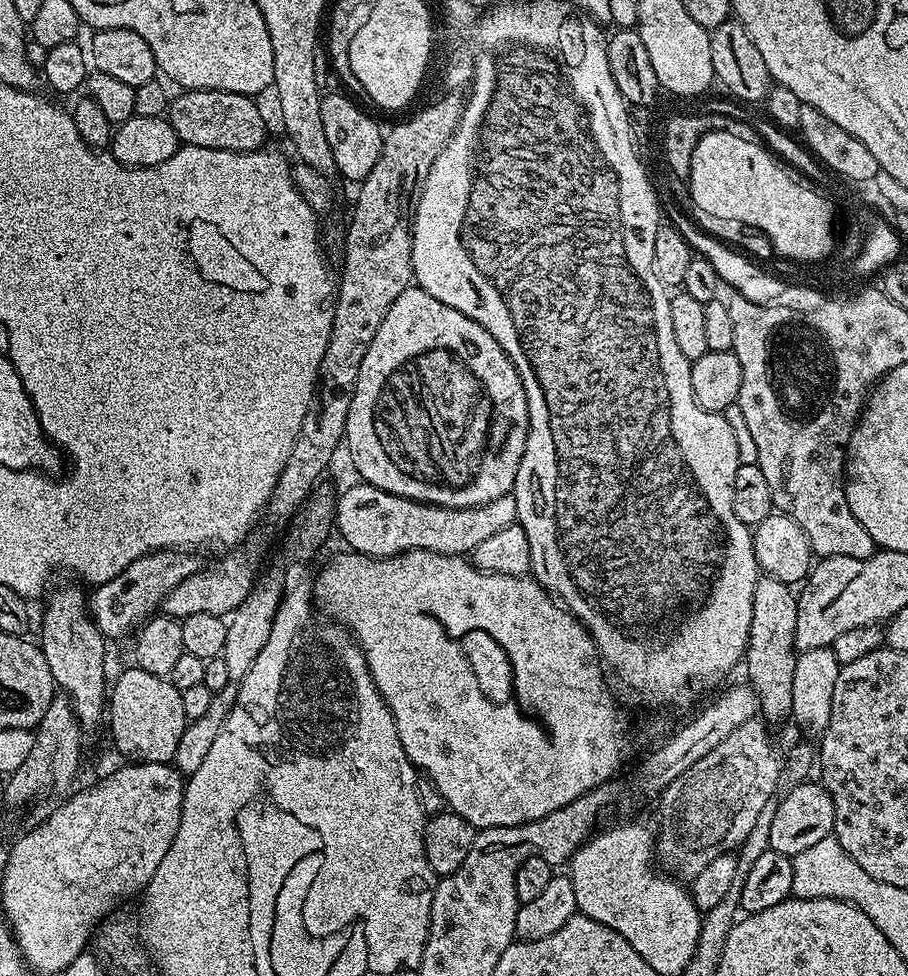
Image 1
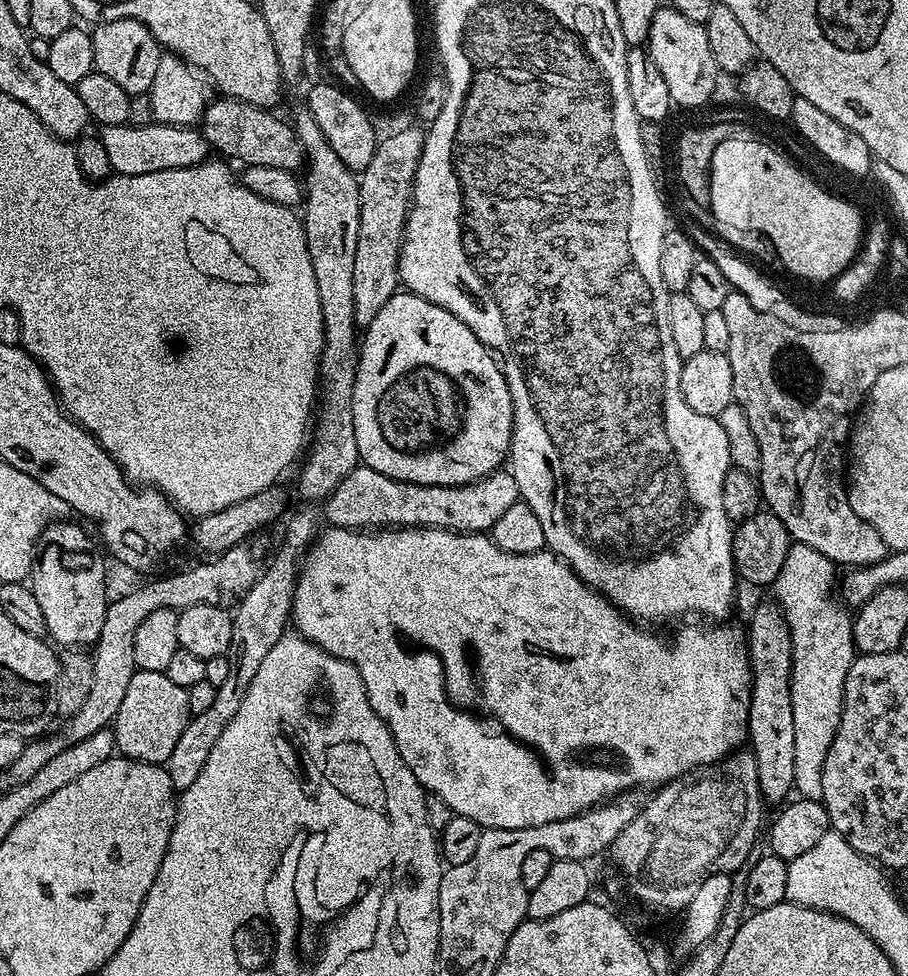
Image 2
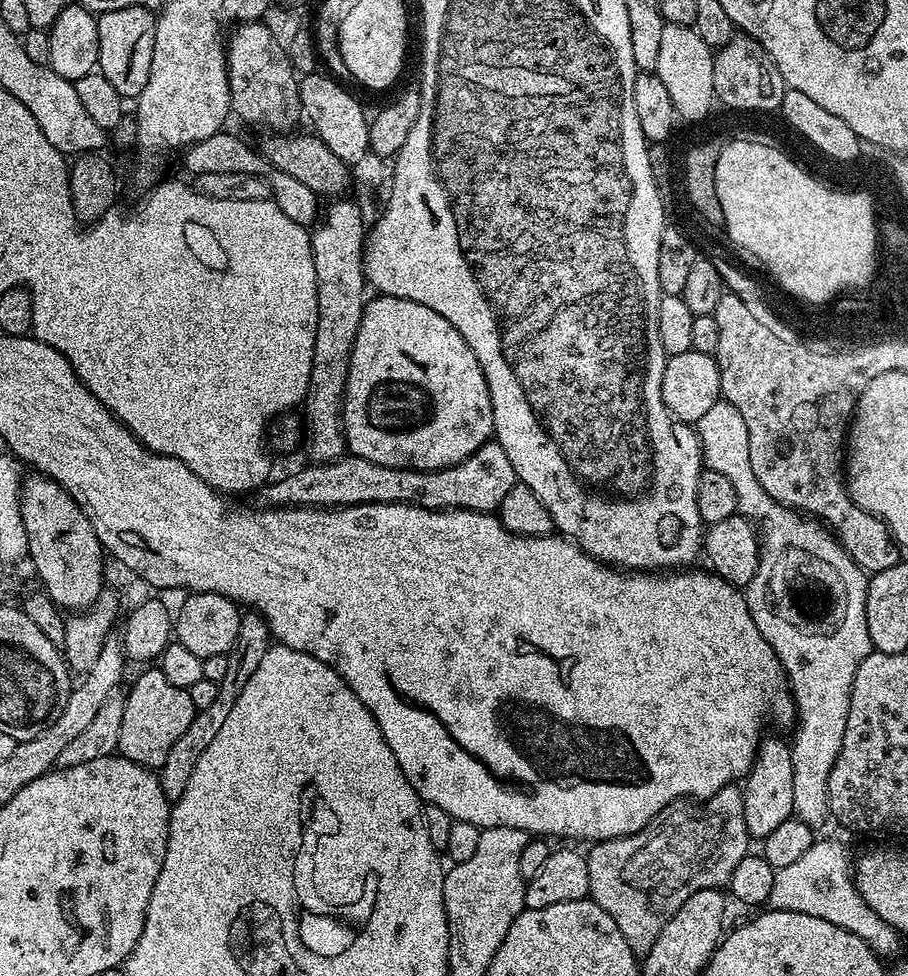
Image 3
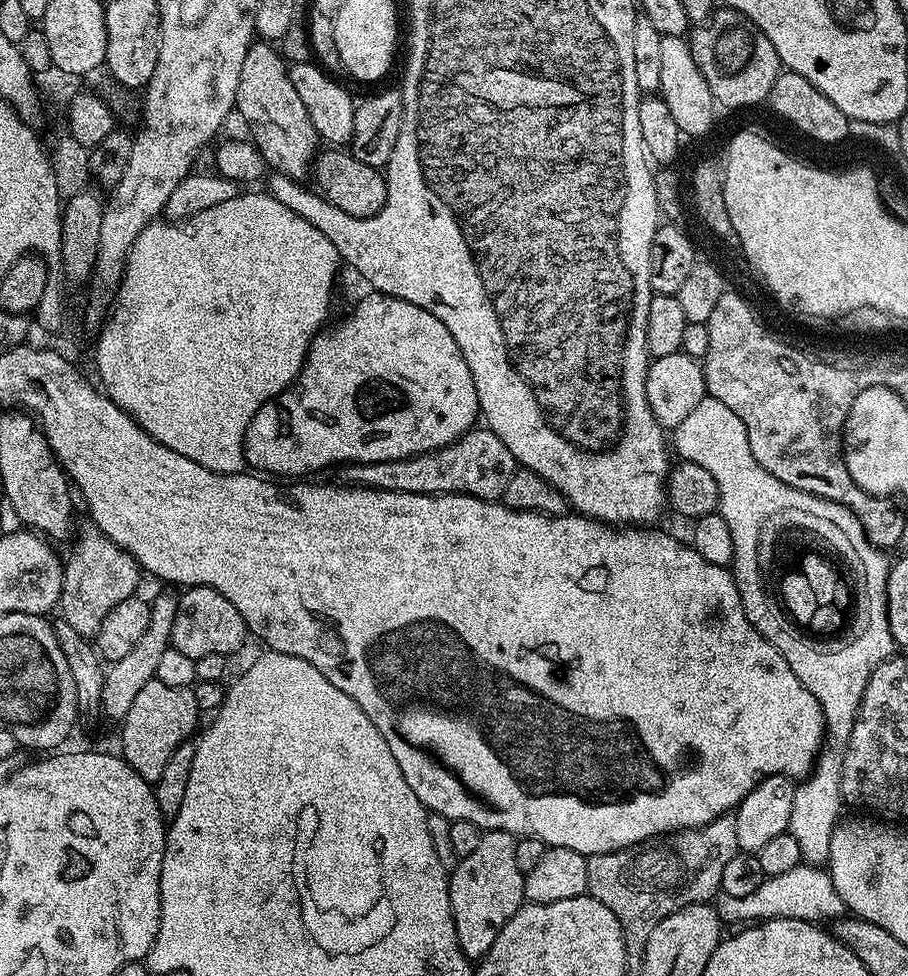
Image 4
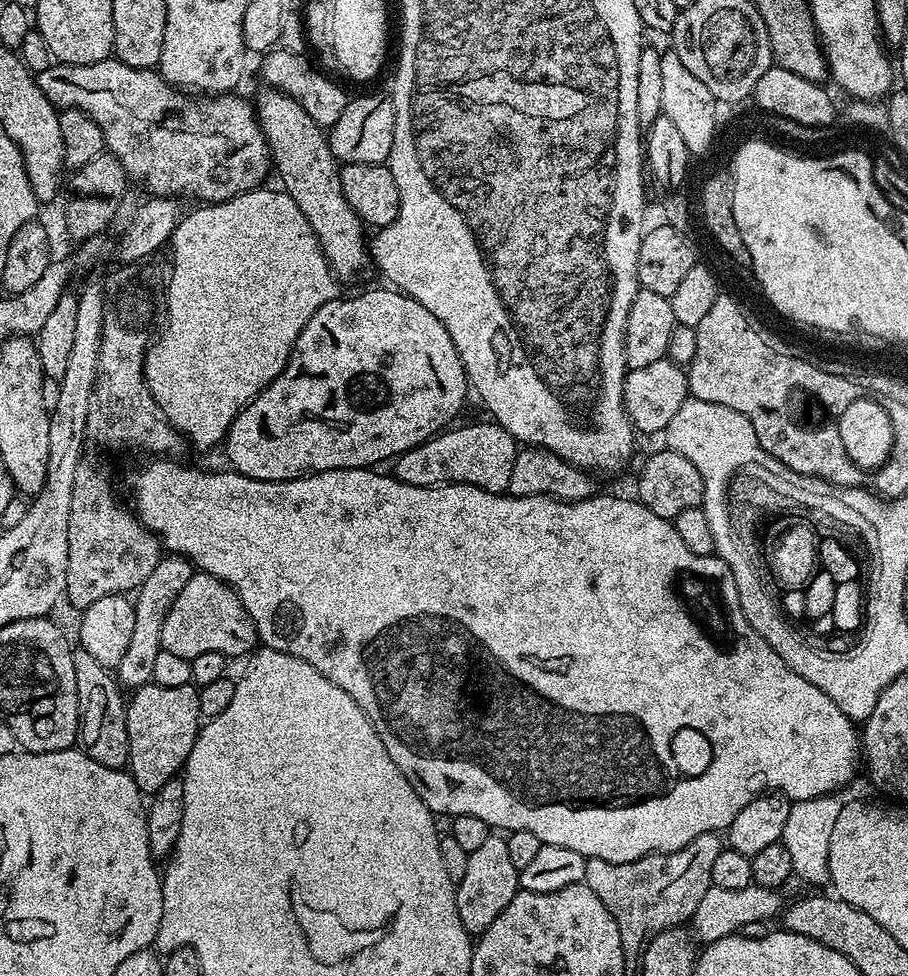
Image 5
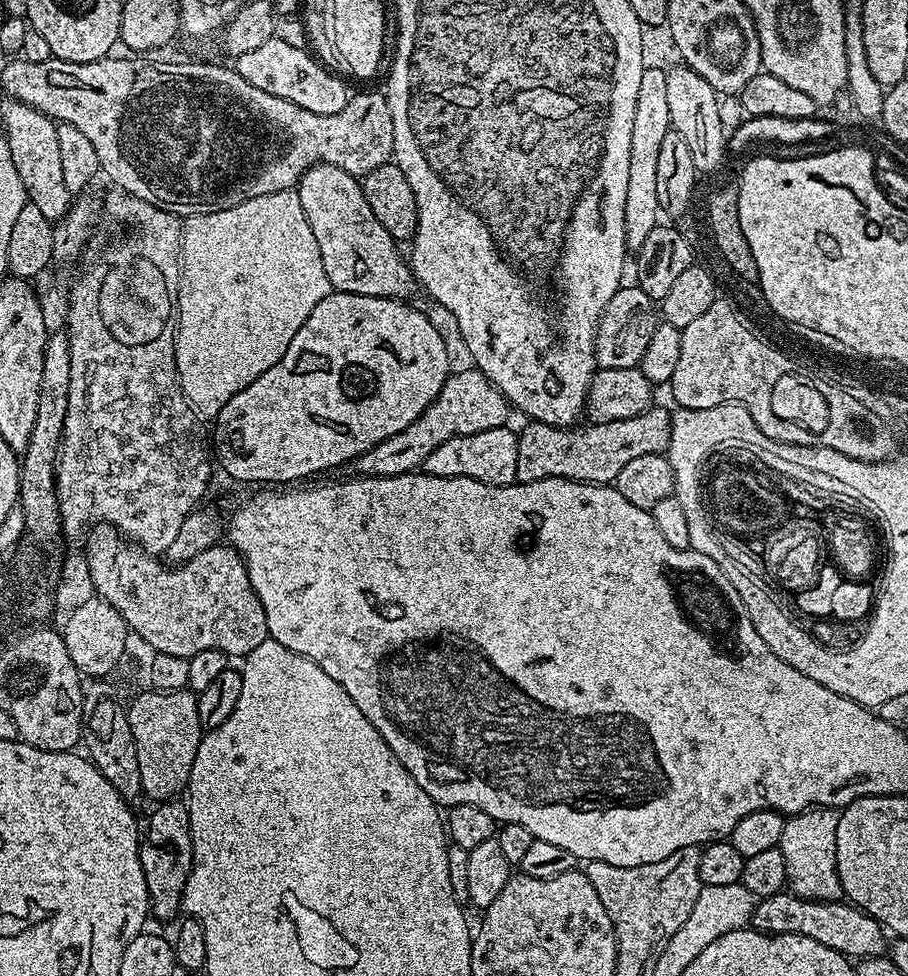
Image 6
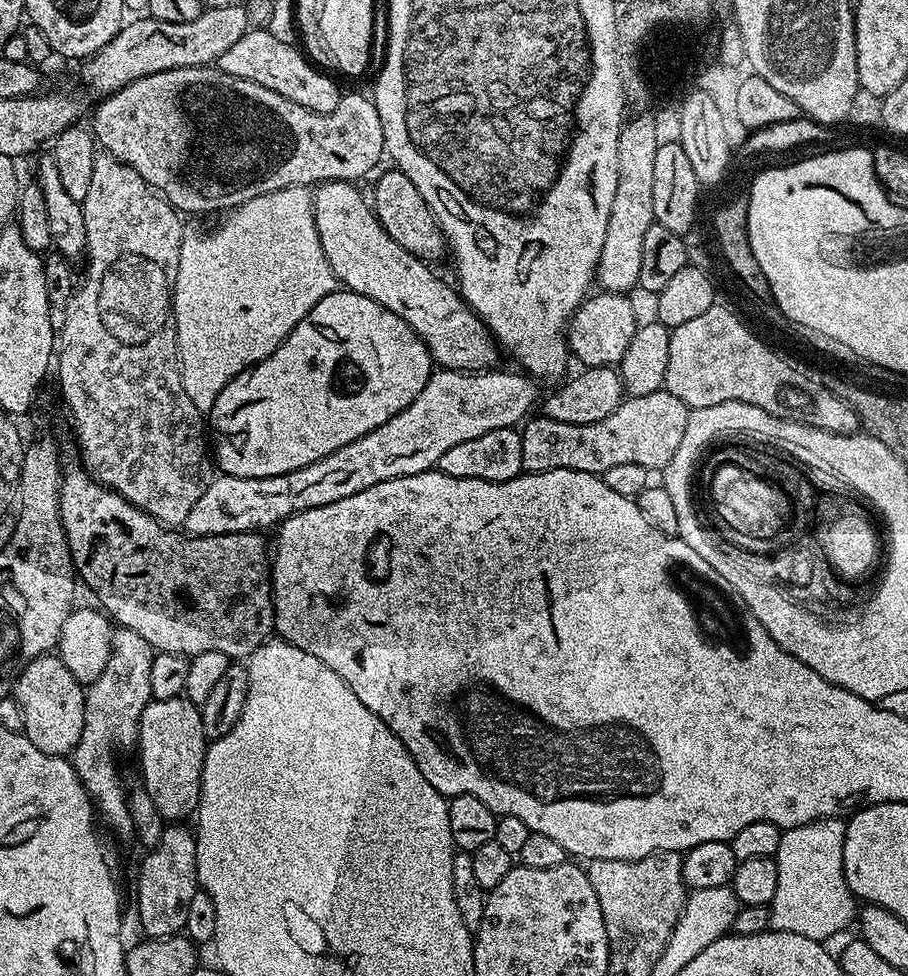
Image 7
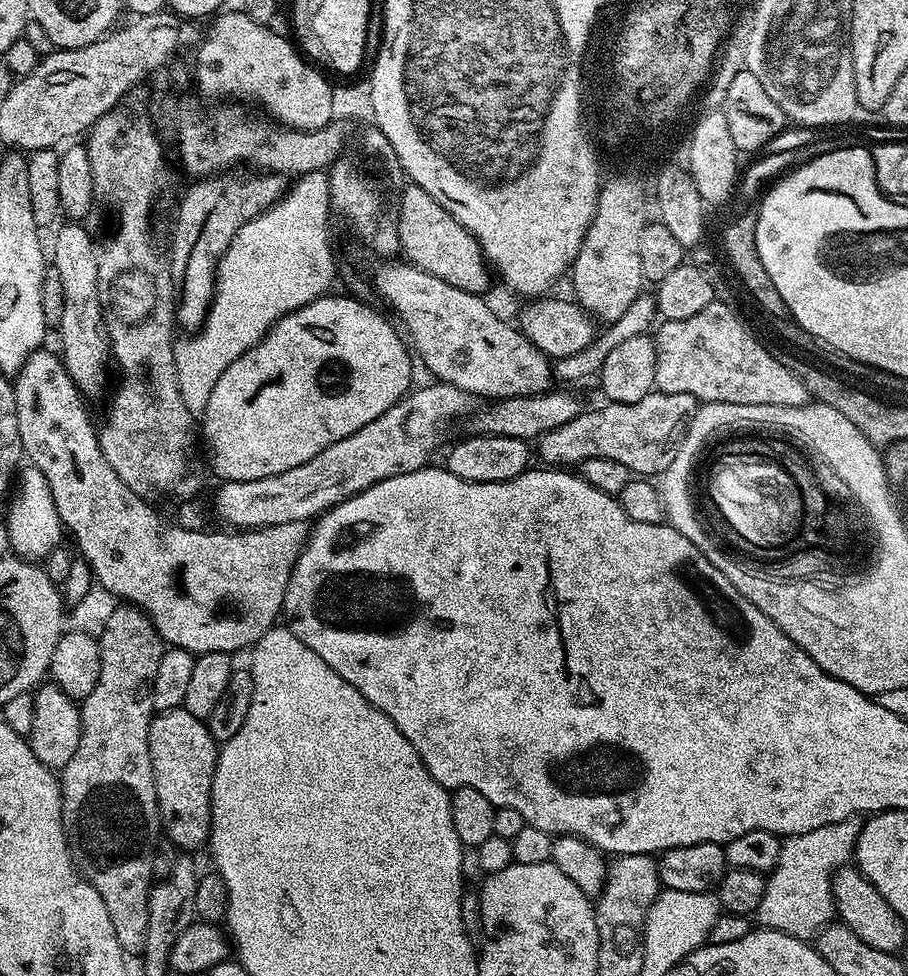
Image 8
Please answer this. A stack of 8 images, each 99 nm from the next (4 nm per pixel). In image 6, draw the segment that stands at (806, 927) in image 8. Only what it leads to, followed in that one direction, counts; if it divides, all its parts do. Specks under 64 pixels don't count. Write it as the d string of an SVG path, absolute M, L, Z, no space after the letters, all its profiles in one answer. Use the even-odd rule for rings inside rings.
M811 807L785 821L779 847L785 859L787 887L796 896L820 901L843 897L837 870L837 818L835 809Z

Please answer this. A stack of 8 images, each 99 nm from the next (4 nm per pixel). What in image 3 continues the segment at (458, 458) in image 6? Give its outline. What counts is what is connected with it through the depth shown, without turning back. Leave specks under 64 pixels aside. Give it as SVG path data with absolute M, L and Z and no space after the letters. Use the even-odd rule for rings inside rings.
M495 442L481 443L480 447L473 448L469 456L464 457L462 462L457 464L449 464L442 466L433 472L426 470L418 470L414 466L397 466L395 464L379 464L378 462L370 462L366 456L353 456L345 454L339 456L336 460L325 460L323 464L305 463L305 468L300 468L297 472L292 472L289 476L284 476L281 480L273 479L271 483L263 489L262 495L265 496L269 505L277 508L287 508L289 506L319 506L322 508L345 508L346 506L354 506L355 504L416 504L419 508L468 508L471 512L491 512L495 513L499 509L502 498L506 498L506 494L518 482L516 479L516 471L514 466L510 466L510 458L506 458L506 450L502 450L502 446Z

